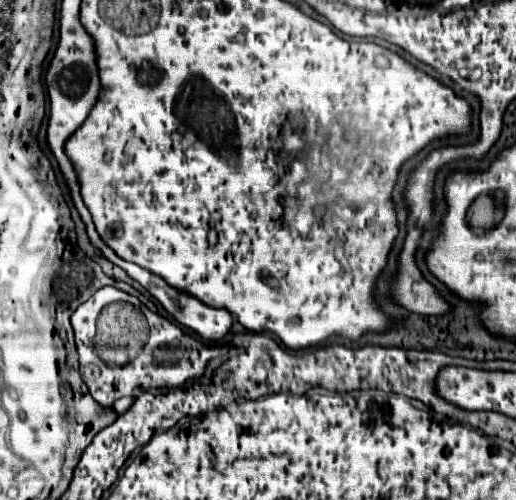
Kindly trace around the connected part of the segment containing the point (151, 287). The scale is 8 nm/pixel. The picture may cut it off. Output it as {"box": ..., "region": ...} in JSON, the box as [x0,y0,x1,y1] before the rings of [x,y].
{"box":[139,272,233,342],"region":[[[139,272],[139,284],[155,300],[159,300],[163,304],[163,308],[181,326],[191,328],[201,338],[217,342],[217,340],[223,340],[229,334],[231,324],[233,324],[233,318],[231,318],[229,312],[207,308],[207,304],[195,300],[193,296],[179,294],[179,292],[175,292],[175,288],[171,288],[167,284],[159,284],[159,280],[155,280],[155,274],[143,276],[143,272]]]}

